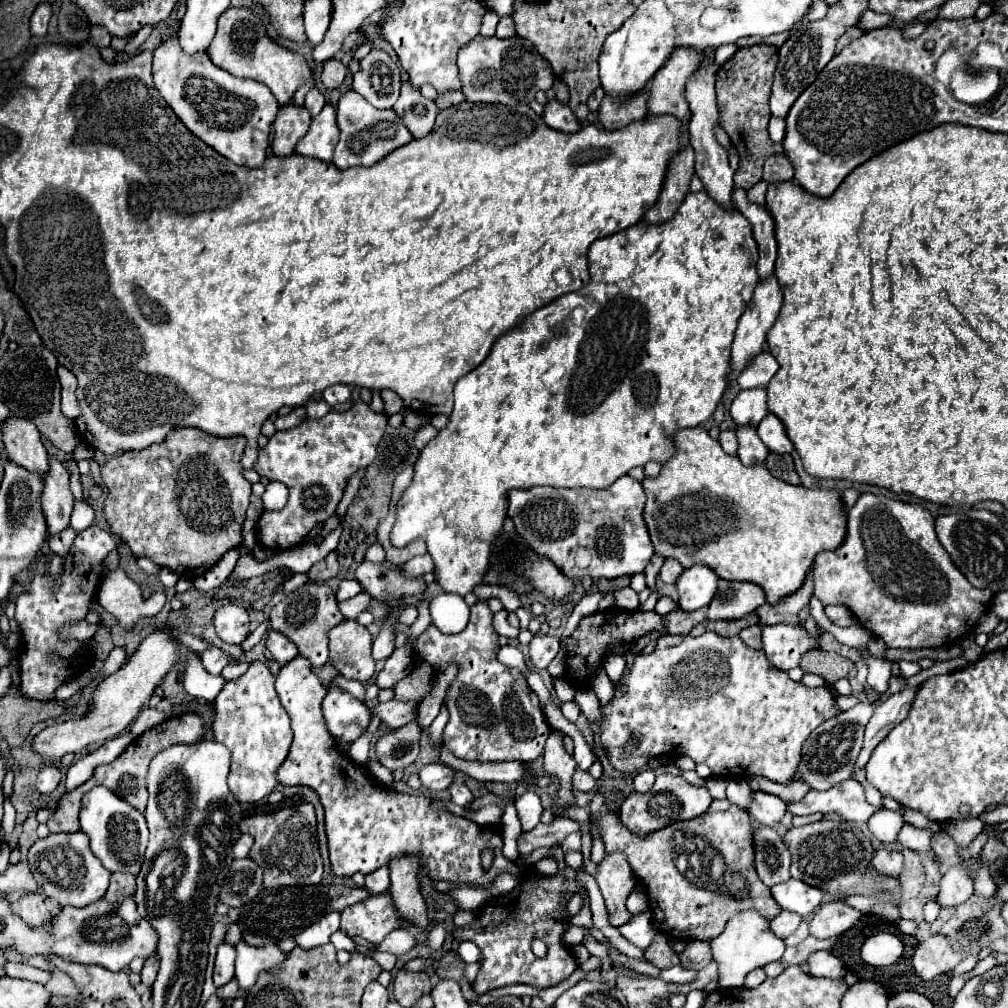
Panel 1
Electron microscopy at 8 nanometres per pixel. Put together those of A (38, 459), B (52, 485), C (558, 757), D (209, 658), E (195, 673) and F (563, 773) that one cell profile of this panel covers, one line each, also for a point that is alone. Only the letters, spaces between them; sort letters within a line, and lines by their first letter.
A
B
C F
D
E

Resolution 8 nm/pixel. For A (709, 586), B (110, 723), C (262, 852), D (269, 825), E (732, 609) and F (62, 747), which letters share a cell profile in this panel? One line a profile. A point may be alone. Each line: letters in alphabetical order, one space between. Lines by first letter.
A
B F
C D
E

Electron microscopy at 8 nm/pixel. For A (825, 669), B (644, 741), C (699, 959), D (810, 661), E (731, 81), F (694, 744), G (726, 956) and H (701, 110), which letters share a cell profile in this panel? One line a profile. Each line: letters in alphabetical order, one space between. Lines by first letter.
A D
B F
C
E
G
H

